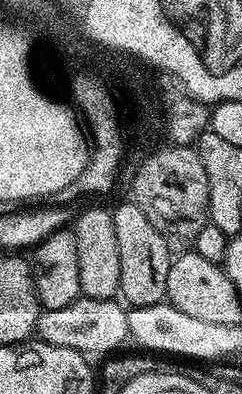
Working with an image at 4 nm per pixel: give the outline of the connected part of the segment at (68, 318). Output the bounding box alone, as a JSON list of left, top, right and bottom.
[36,296,129,356]

